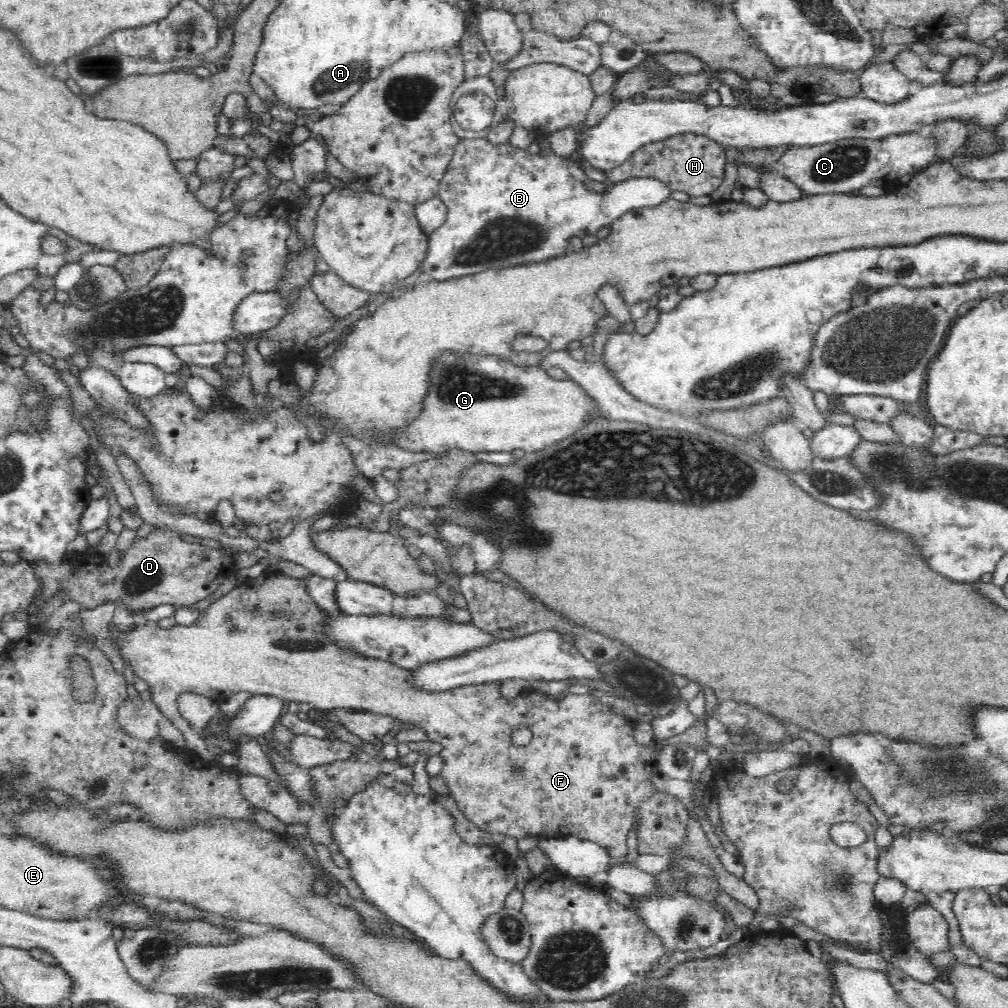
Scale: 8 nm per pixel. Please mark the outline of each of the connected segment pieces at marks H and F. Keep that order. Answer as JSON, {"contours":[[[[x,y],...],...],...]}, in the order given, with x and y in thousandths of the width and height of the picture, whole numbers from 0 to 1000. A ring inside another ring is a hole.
{"contours":[[[[674,132],[661,139],[640,143],[625,155],[621,163],[600,170],[601,177],[612,183],[625,177],[651,177],[661,182],[665,188],[683,190],[690,194],[704,193],[718,177],[720,154],[711,140],[692,132]]],[[[267,564],[264,565],[261,570],[262,573],[260,573],[260,579],[258,579],[258,581],[256,581],[258,575],[256,575],[256,573],[254,573],[254,575],[250,573],[244,581],[238,579],[225,589],[212,595],[212,597],[198,608],[194,617],[188,621],[175,619],[165,624],[159,622],[157,618],[151,621],[151,619],[135,616],[134,620],[130,621],[129,624],[121,626],[115,622],[112,616],[108,617],[108,635],[110,635],[110,639],[112,639],[114,646],[119,649],[122,657],[131,664],[135,675],[145,677],[147,680],[147,688],[152,690],[152,694],[155,694],[155,699],[159,701],[159,704],[165,707],[165,709],[173,715],[173,719],[182,727],[187,737],[185,739],[187,748],[197,750],[203,758],[216,757],[214,748],[210,748],[204,742],[205,733],[195,727],[188,717],[181,715],[181,710],[175,694],[177,694],[177,690],[183,688],[183,687],[194,688],[198,690],[210,692],[216,696],[221,696],[226,691],[236,688],[236,687],[246,687],[246,688],[250,689],[269,688],[276,690],[278,693],[282,693],[285,697],[294,694],[298,697],[306,696],[311,702],[323,707],[328,706],[332,702],[347,702],[347,704],[352,704],[353,706],[368,706],[369,708],[375,708],[377,710],[386,710],[392,714],[393,719],[399,717],[404,718],[406,721],[408,719],[411,722],[421,723],[425,735],[438,739],[438,745],[436,750],[438,751],[438,755],[440,755],[440,762],[438,762],[438,766],[436,767],[436,770],[440,774],[440,778],[444,781],[444,785],[446,785],[446,790],[449,790],[450,796],[452,796],[458,808],[463,811],[463,813],[466,813],[466,816],[469,816],[480,825],[486,827],[497,826],[504,831],[511,831],[512,833],[530,831],[530,829],[535,831],[568,828],[571,831],[584,833],[585,835],[596,838],[596,840],[600,841],[600,844],[604,846],[604,849],[607,850],[607,857],[609,858],[614,855],[615,851],[621,851],[623,847],[621,832],[623,831],[623,825],[625,825],[626,819],[631,815],[631,804],[635,802],[635,798],[637,798],[637,795],[641,791],[645,791],[647,787],[653,785],[650,780],[653,771],[650,763],[652,750],[654,749],[651,733],[646,738],[635,738],[635,736],[631,734],[631,730],[629,730],[629,717],[611,707],[605,699],[595,696],[595,693],[593,693],[589,688],[578,689],[562,688],[560,692],[552,693],[552,689],[525,684],[519,685],[513,691],[502,692],[498,689],[497,676],[462,680],[441,686],[423,686],[418,685],[418,683],[411,683],[411,681],[408,681],[408,677],[406,677],[408,674],[408,666],[401,665],[388,657],[381,657],[371,652],[361,652],[361,650],[357,650],[357,648],[337,644],[337,642],[323,630],[323,626],[321,626],[321,616],[319,616],[323,613],[322,608],[317,604],[316,600],[308,593],[307,588],[302,585],[300,575],[286,573],[286,571],[280,571],[280,569],[272,569],[272,564],[270,564],[270,569],[268,569]],[[254,600],[256,600],[256,605],[251,607],[251,603]],[[516,720],[522,720],[529,728],[528,735],[522,740],[510,738],[510,734],[508,734],[508,728],[510,728]]]]}

